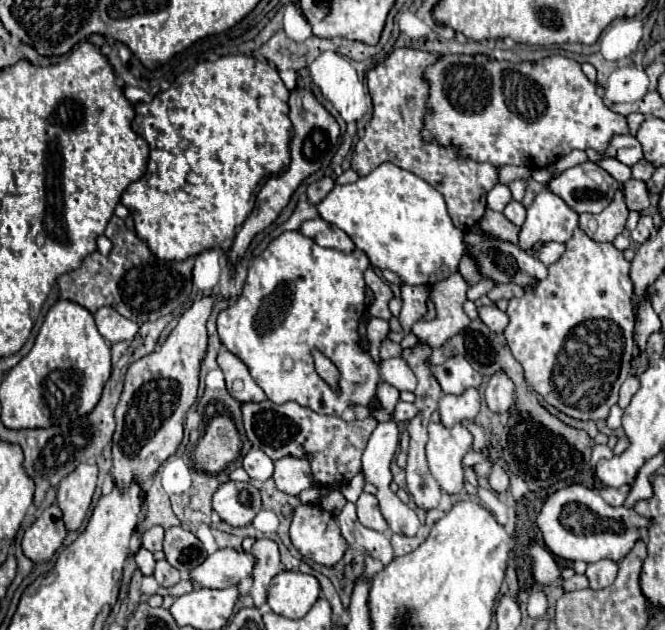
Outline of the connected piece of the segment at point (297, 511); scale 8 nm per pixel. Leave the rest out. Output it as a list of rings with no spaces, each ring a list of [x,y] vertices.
[[[314,504],[294,508],[290,540],[304,558],[324,566],[334,566],[348,550],[348,542],[342,538],[334,514]]]

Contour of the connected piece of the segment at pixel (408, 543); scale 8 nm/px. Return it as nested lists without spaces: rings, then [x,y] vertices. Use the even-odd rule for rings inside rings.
[[[392,534],[392,548],[394,548],[396,556],[404,556],[404,554],[412,552],[418,544],[420,544],[420,538],[408,538],[408,536],[400,536],[400,534]]]

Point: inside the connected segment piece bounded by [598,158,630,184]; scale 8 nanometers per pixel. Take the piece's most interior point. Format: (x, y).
(622, 173)

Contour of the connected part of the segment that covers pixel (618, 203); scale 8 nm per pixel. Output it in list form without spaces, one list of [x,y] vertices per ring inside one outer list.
[[[616,192],[610,206],[600,214],[580,214],[580,228],[596,242],[612,242],[624,232],[628,220],[628,208],[624,204],[624,194]]]

